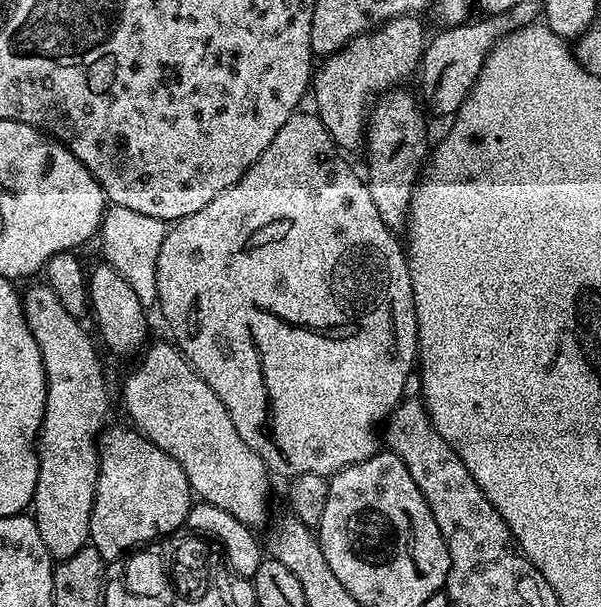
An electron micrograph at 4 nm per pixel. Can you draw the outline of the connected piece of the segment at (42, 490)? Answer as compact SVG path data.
M45 282L32 285L27 292L21 293L21 298L24 318L28 322L28 330L32 330L32 338L36 338L36 346L40 346L40 358L44 362L46 375L46 401L42 427L38 430L36 441L38 473L32 501L32 515L40 530L40 538L44 538L44 546L48 546L51 557L59 561L72 558L76 550L90 544L90 519L96 498L98 477L99 433L107 423L106 411L110 408L110 400L106 397L106 376L102 373L98 352L94 349L89 334L82 329L83 321L77 316L68 314L68 310L64 310L60 298L56 298L54 291Z

